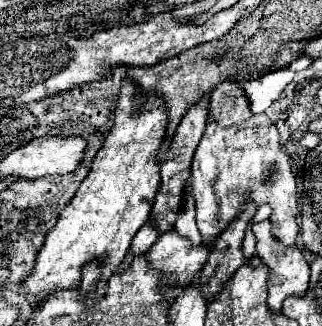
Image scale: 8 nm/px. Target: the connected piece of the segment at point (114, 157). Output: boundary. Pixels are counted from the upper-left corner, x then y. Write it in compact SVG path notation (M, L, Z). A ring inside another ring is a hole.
M123 79L113 127L93 159L91 171L81 183L71 203L61 211L55 227L37 255L31 275L23 281L23 293L31 305L41 305L55 291L77 291L81 285L81 269L91 263L101 263L97 289L81 301L91 307L105 295L109 277L119 269L135 233L147 223L157 189L161 185L157 153L167 135L167 107L163 97L147 95L131 79Z

